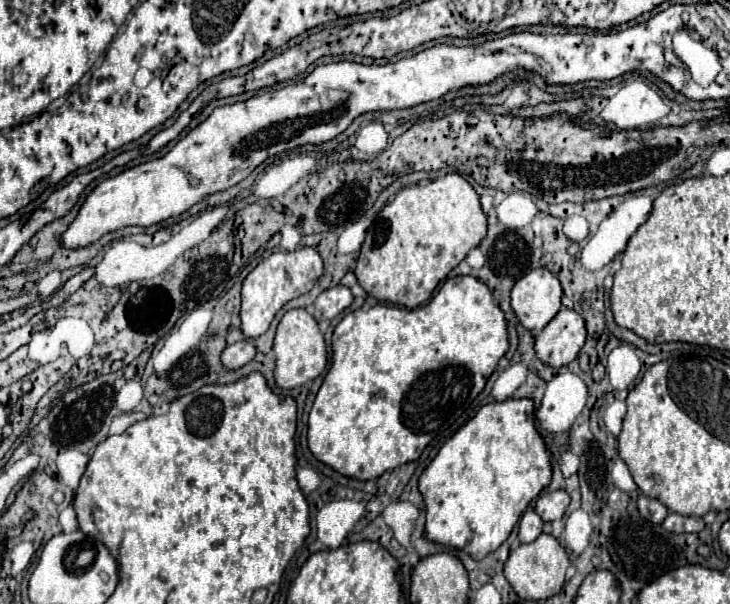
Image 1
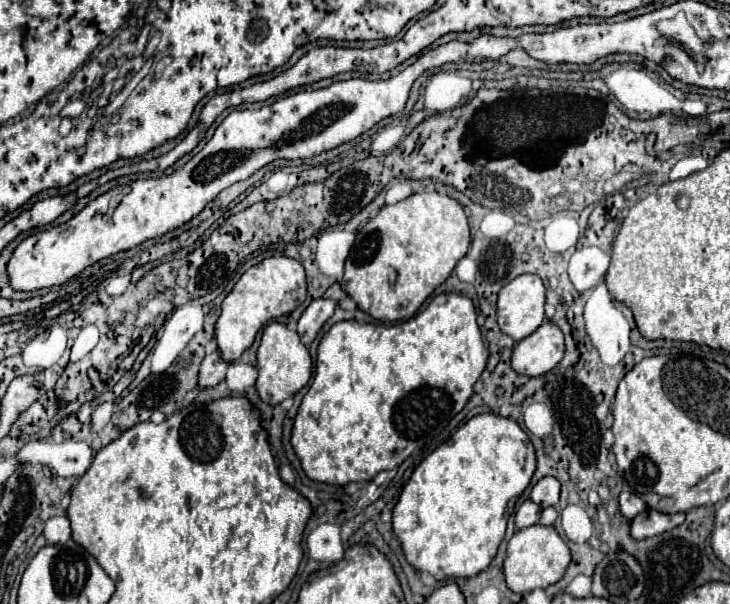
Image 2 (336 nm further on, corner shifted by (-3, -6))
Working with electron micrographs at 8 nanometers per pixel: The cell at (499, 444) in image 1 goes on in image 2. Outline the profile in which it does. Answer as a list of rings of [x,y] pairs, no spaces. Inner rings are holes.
[[[491,412],[473,416],[473,418],[471,418],[467,424],[463,424],[445,444],[441,444],[437,450],[433,450],[433,452],[415,468],[415,472],[411,474],[407,486],[405,486],[403,492],[401,492],[401,498],[399,498],[399,502],[397,502],[395,510],[393,510],[393,532],[397,534],[397,538],[399,538],[401,544],[403,544],[403,552],[405,552],[407,562],[409,562],[413,568],[417,568],[419,572],[429,572],[429,574],[435,576],[437,580],[443,580],[443,578],[459,578],[459,576],[469,578],[469,576],[475,576],[475,574],[479,574],[481,570],[485,570],[485,568],[491,564],[491,560],[495,558],[501,540],[505,538],[505,526],[507,526],[507,514],[505,514],[505,512],[507,512],[509,500],[519,498],[519,496],[525,492],[525,488],[531,484],[531,478],[533,478],[535,470],[537,470],[535,448],[533,448],[529,436],[519,428],[519,424],[517,424],[515,420],[503,418],[503,416],[497,416],[497,414],[491,414]]]

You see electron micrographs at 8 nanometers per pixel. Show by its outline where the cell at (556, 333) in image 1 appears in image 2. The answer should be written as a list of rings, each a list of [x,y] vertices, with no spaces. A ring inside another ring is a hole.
[[[545,320],[531,336],[515,344],[511,366],[523,376],[543,376],[551,372],[563,356],[565,336],[555,322]]]

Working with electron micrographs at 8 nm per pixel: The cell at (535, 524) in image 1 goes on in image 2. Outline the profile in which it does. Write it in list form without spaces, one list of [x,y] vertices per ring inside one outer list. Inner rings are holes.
[[[525,500],[515,514],[515,526],[517,526],[517,530],[523,530],[533,524],[539,524],[539,518],[541,518],[541,508],[535,502]]]

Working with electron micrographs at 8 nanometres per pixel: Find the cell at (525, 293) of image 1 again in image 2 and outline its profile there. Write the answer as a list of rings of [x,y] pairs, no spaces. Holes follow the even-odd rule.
[[[521,274],[499,292],[497,324],[515,342],[533,334],[545,320],[545,286],[537,274]]]

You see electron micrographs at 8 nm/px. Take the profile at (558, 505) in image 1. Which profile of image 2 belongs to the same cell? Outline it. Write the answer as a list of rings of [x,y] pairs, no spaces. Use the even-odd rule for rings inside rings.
[[[545,476],[533,486],[531,500],[541,508],[549,508],[559,504],[559,494],[561,494],[561,484],[553,476]]]

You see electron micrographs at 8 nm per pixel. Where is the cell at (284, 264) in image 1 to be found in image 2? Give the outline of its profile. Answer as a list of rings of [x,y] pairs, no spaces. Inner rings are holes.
[[[289,256],[265,258],[261,264],[251,266],[237,282],[237,286],[223,300],[223,312],[215,326],[215,338],[221,350],[221,358],[235,362],[255,342],[257,332],[273,318],[291,314],[299,304],[305,302],[307,284],[305,268],[299,260]]]

